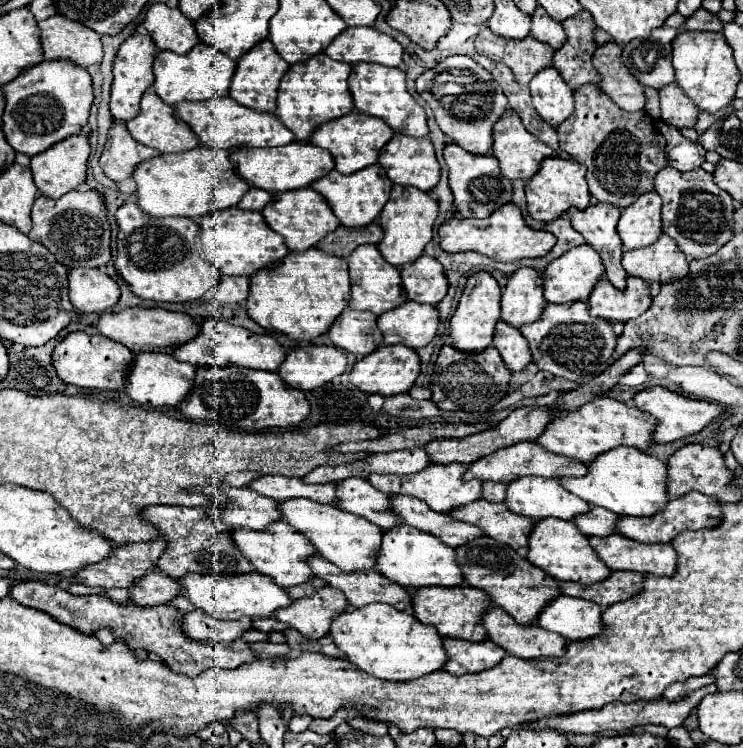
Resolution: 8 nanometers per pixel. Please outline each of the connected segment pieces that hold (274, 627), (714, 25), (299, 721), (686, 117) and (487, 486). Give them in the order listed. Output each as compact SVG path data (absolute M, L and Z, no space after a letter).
M256 618L256 620L252 620L252 624L260 632L284 632L284 630L288 630L288 626L276 618Z
M700 8L700 12L696 12L694 16L690 16L682 30L708 30L708 32L722 32L722 22L718 20L718 14L712 14L704 8Z
M292 716L288 728L290 728L292 732L304 732L304 730L310 726L310 722L312 722L310 716Z
M674 82L660 90L660 108L662 120L674 128L694 128L700 114L696 104L692 104L692 100L688 100Z
M484 482L484 500L488 500L488 502L504 502L506 488L508 488L506 484Z

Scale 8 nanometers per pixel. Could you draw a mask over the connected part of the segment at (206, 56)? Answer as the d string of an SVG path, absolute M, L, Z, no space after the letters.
M196 44L188 54L174 54L170 50L158 52L154 60L154 90L156 94L170 106L182 102L182 100L210 100L220 98L228 94L230 80L234 76L236 62L230 60L224 52L218 48L212 48L210 44Z

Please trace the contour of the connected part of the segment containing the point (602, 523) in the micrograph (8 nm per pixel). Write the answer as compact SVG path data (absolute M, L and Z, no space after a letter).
M592 506L592 510L588 514L582 514L578 518L574 518L572 522L578 526L578 530L586 536L608 536L610 532L616 532L616 520L620 516L600 508L600 506Z

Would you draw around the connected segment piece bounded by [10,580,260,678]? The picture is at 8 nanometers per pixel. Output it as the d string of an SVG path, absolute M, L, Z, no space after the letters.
M36 580L18 582L12 588L10 596L14 600L18 600L22 606L46 612L54 620L68 624L70 628L74 628L82 634L96 634L100 628L108 628L114 634L114 638L124 640L124 644L128 644L128 648L132 648L132 650L144 648L148 652L154 652L164 660L164 664L168 668L172 668L176 674L184 674L188 678L196 678L198 674L204 672L204 668L206 668L204 656L230 656L236 662L252 662L252 660L260 658L250 648L236 652L232 648L222 648L220 644L204 644L204 642L196 642L192 638L184 636L182 626L180 626L184 612L176 610L170 604L152 606L152 608L138 606L130 600L124 604L118 604L118 602L110 600L108 596L74 596L54 584L44 584L44 582L36 582Z

